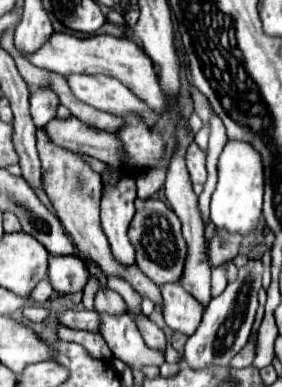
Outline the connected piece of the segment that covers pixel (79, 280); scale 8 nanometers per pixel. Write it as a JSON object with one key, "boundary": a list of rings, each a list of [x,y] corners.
{"boundary":[[[51,256],[49,258],[49,280],[61,294],[81,292],[89,280],[89,268],[77,256]]]}

